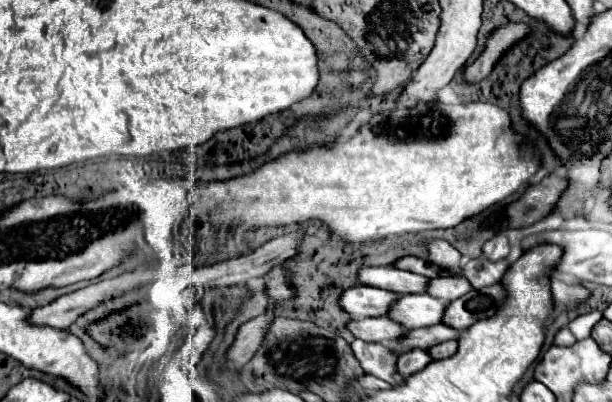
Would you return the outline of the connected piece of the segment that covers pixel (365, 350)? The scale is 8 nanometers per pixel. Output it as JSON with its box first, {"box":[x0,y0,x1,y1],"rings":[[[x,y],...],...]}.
{"box":[352,340,398,386],"rings":[[[354,340],[352,350],[354,350],[356,358],[360,360],[360,366],[364,368],[366,374],[374,374],[374,376],[390,382],[392,386],[396,385],[396,382],[392,380],[398,359],[394,351],[382,344],[370,344],[370,342],[362,342],[362,340]]]}

